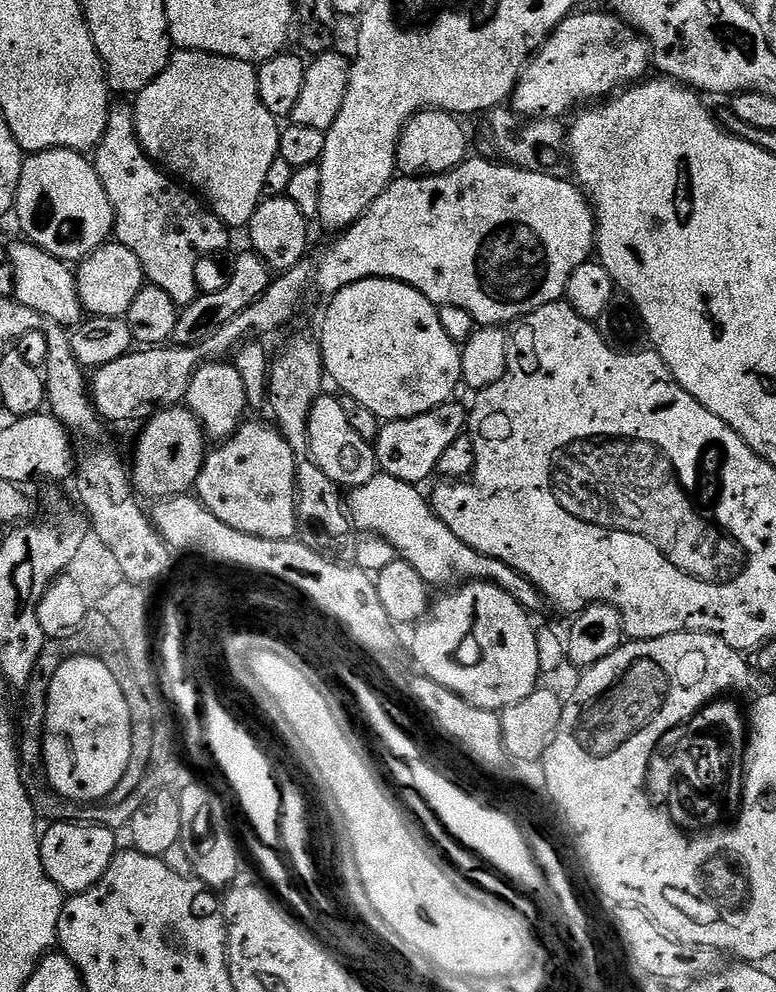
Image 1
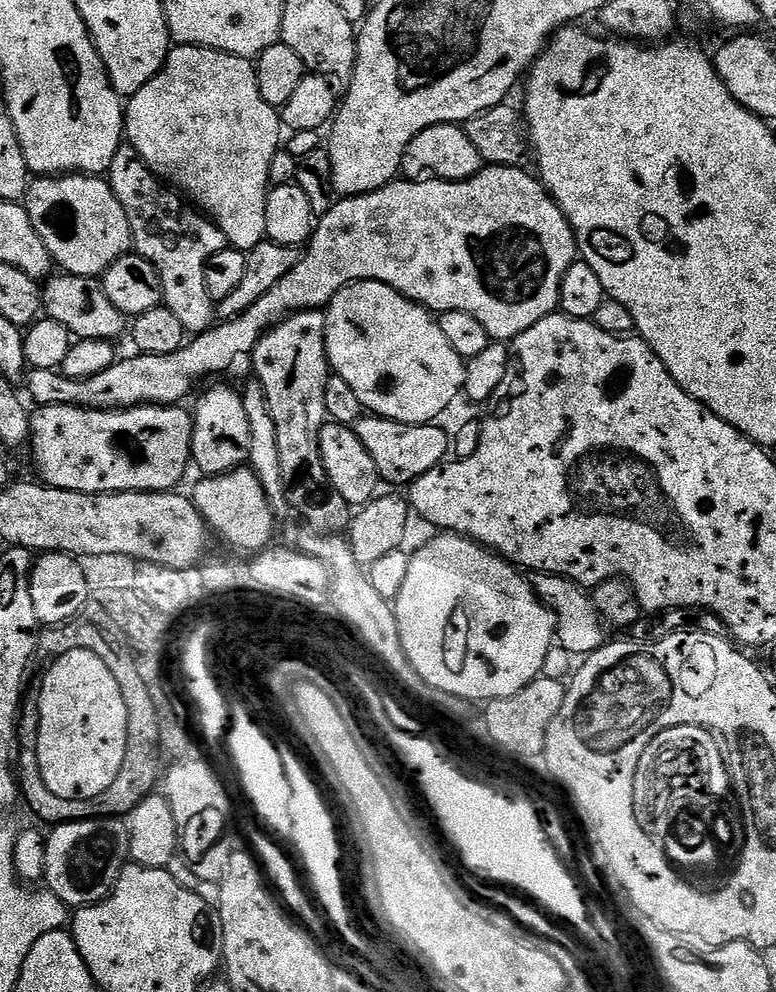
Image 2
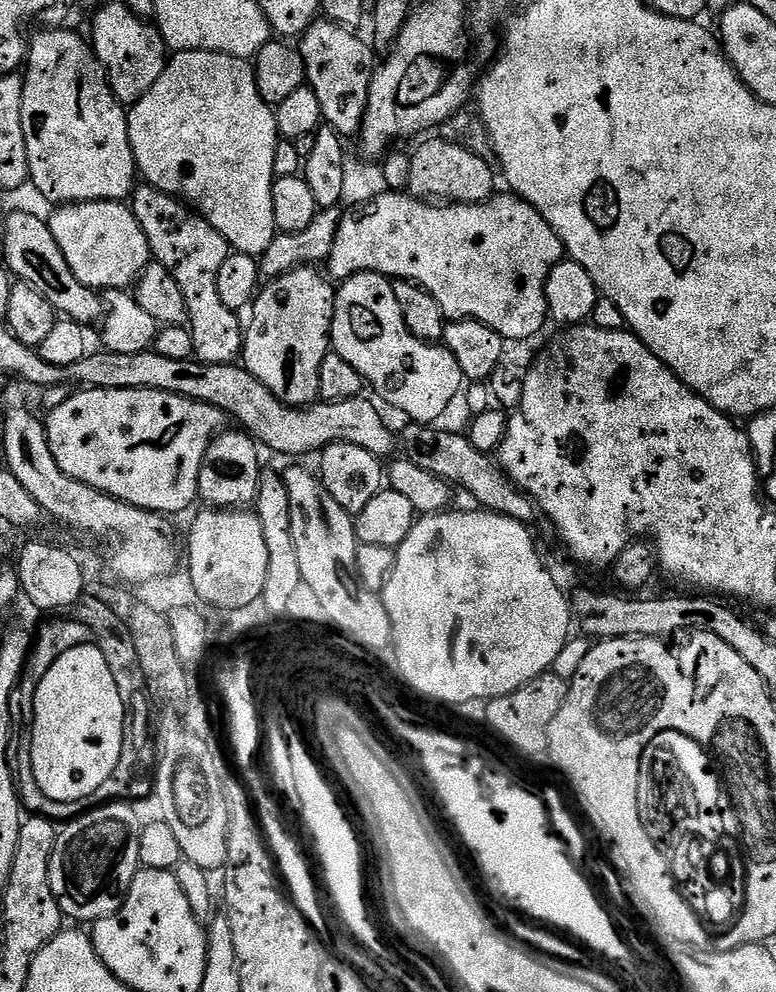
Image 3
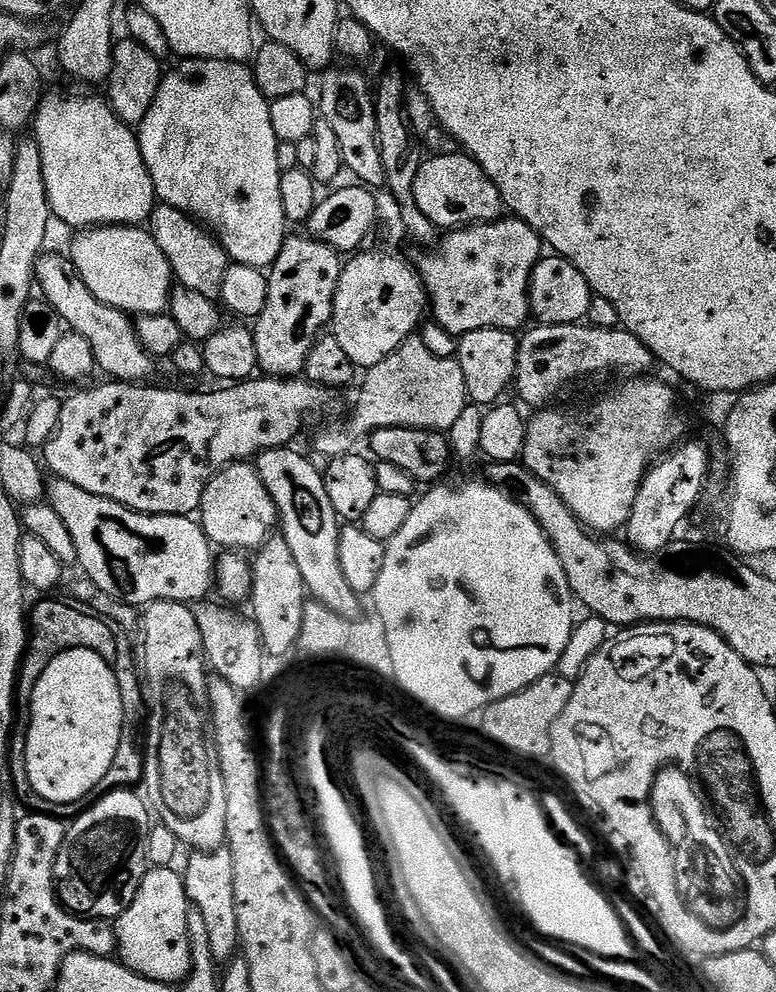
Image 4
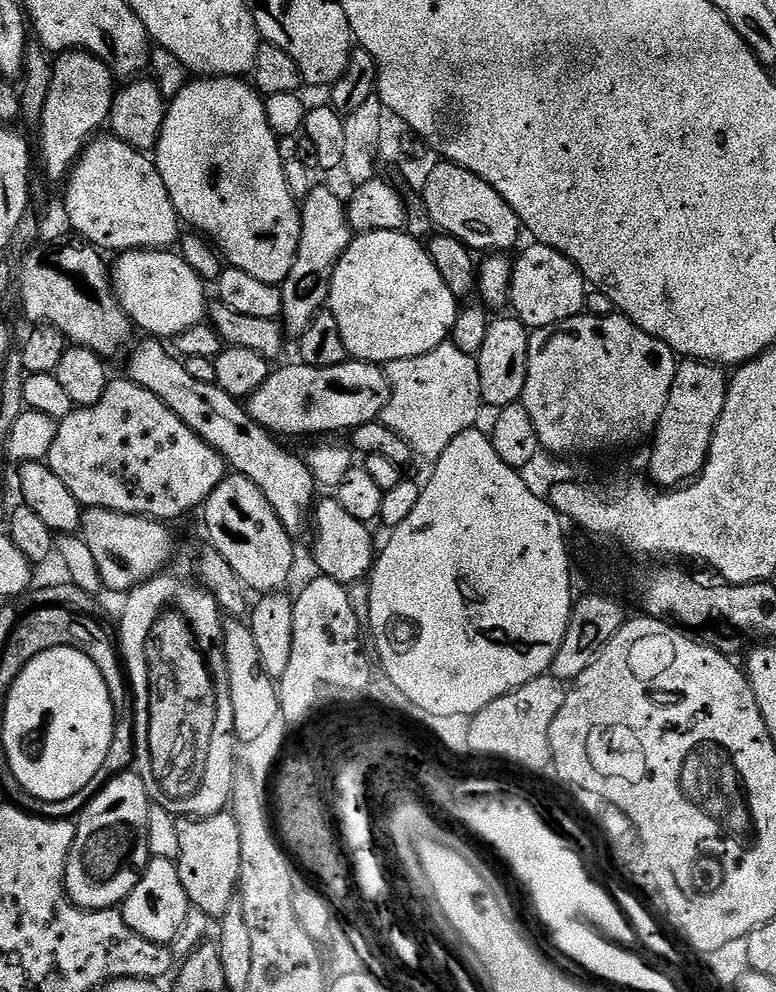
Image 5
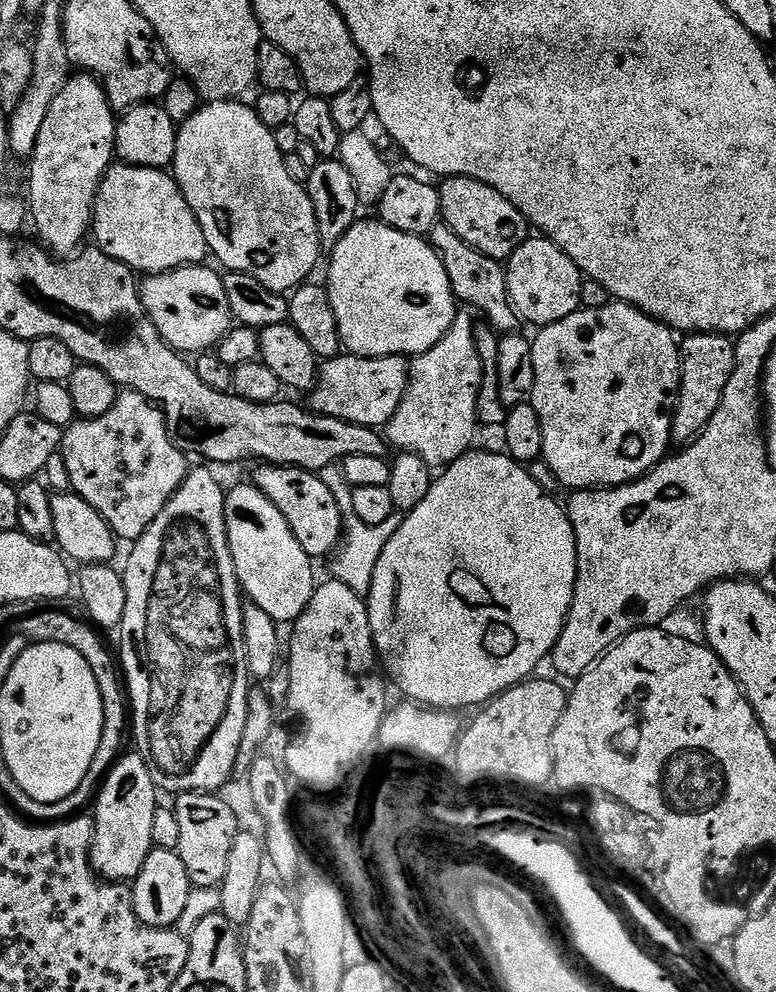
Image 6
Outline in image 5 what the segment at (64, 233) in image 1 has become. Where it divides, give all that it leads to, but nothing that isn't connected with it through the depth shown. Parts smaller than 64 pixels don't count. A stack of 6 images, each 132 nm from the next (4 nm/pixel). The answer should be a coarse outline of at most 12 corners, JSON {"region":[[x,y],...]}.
{"region":[[172,250],[115,257],[112,291],[152,338],[205,323],[210,299]]}

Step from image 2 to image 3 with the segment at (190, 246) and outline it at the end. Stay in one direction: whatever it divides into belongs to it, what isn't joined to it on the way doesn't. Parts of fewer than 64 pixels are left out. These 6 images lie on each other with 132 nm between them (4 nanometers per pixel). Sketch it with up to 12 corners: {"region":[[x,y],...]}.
{"region":[[141,183],[130,207],[186,298],[193,357],[231,364],[245,325],[218,295],[226,238]]}

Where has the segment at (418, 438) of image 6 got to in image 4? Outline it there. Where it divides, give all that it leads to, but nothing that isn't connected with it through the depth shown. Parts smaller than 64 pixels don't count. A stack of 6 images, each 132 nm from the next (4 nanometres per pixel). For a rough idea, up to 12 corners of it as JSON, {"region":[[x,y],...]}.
{"region":[[408,336],[365,371],[348,422],[314,438],[328,459],[382,428],[448,432],[468,407],[455,357]]}

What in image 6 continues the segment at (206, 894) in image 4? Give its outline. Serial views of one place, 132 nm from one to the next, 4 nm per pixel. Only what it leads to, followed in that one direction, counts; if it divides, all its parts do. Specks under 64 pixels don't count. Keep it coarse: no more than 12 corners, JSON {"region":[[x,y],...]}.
{"region":[[219,795],[175,797],[175,852],[197,888],[219,889],[242,824]]}

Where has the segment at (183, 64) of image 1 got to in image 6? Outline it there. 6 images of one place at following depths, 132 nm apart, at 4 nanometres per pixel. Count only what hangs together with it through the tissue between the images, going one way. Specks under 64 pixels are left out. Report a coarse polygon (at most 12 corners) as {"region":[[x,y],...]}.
{"region":[[251,103],[179,125],[170,172],[209,253],[281,294],[314,202]]}

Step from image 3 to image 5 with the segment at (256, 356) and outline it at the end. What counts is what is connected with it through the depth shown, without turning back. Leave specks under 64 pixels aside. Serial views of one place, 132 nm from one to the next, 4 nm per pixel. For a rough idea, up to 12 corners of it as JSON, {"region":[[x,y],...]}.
{"region":[[314,186],[302,238],[280,288],[282,323],[298,338],[328,303],[354,239],[348,210]]}

